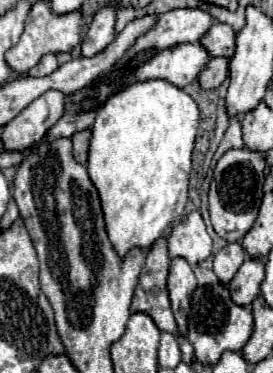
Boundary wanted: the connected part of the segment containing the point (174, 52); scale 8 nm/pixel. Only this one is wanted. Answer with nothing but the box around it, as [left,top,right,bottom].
[134,42,210,88]

